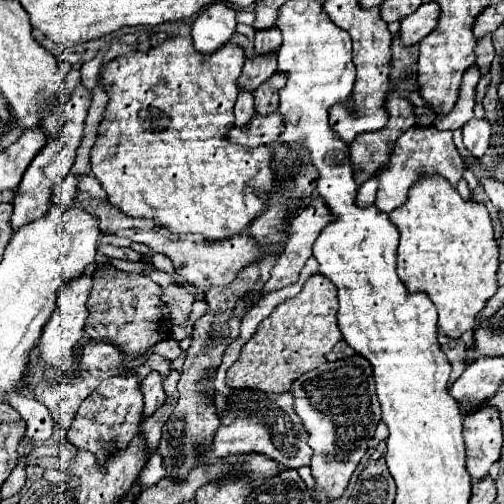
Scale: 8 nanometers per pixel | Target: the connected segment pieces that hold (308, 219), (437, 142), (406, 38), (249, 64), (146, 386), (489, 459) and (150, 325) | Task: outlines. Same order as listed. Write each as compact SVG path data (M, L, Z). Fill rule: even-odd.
M315 197L313 201L313 205L309 203L307 209L303 209L297 217L291 219L285 253L277 259L277 265L271 271L271 279L261 291L263 295L295 283L305 261L313 255L313 243L321 227L329 223L329 211L325 211L325 203L321 203L321 197Z
M411 127L409 131L405 131L405 135L399 137L387 169L381 171L379 175L375 207L379 207L379 211L385 213L401 207L409 195L409 187L419 179L419 175L441 175L453 187L457 187L459 179L463 177L463 171L465 171L465 161L461 159L461 155L453 145L451 131L439 131L435 127Z
M423 3L415 13L401 21L401 41L403 45L415 45L425 35L429 35L437 27L437 3Z
M271 53L271 55L255 55L255 57L245 61L241 79L237 81L239 89L253 93L275 71L277 71L277 57L275 57L275 53Z
M149 373L143 381L141 381L141 391L143 391L143 417L153 415L153 411L157 411L163 403L165 403L165 391L163 391L163 377L159 373Z
M479 407L463 419L463 441L467 447L467 471L477 483L487 477L491 465L499 459L503 447L503 431L499 413L493 407Z
M99 265L93 273L93 291L87 301L89 317L85 323L85 331L95 341L109 341L117 345L125 355L129 357L141 357L145 355L157 341L169 337L171 321L169 321L169 309L161 301L161 287L153 283L147 275L141 273L123 273L117 271L113 265Z

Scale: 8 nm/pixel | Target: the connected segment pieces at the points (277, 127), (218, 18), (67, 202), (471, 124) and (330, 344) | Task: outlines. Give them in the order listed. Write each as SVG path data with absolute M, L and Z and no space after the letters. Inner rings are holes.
M279 111L271 115L255 115L245 129L233 127L229 131L229 141L243 145L243 147L261 147L261 145L271 145L279 141L279 135L283 131L283 121Z
M211 3L193 23L193 45L199 53L213 53L235 33L235 11L225 3Z
M65 175L53 191L53 199L51 199L51 207L61 207L61 209L69 209L73 203L73 195L77 191L77 175Z
M473 117L463 125L463 143L465 147L477 157L481 159L483 153L489 149L489 137L491 137L491 123L489 119L481 117Z
M313 275L301 289L301 293L273 309L273 313L261 321L257 327L257 333L243 345L239 359L229 367L227 371L227 387L229 389L255 389L265 393L285 393L291 391L291 383L305 375L311 369L317 369L319 365L327 363L325 355L335 347L335 343L341 339L341 331L337 327L337 291L335 285L323 277Z

